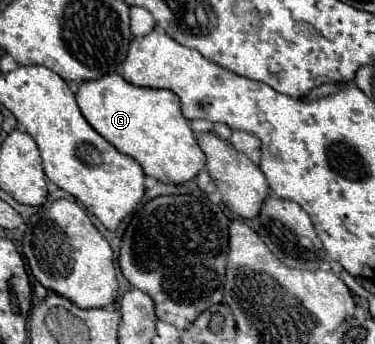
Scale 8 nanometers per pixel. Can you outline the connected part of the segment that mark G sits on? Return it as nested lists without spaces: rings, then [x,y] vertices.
[[[118,74],[82,82],[76,100],[88,124],[104,136],[118,152],[134,158],[146,176],[162,184],[180,184],[196,178],[206,166],[206,156],[196,144],[188,120],[180,112],[180,98],[170,90],[140,88]]]

